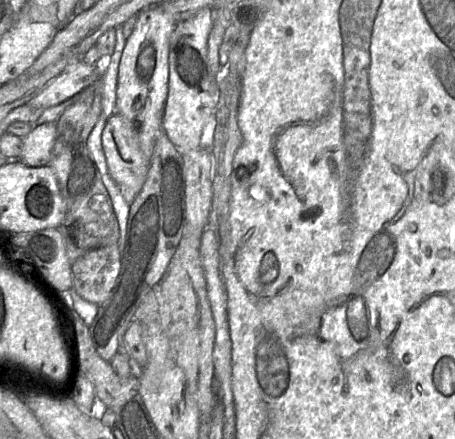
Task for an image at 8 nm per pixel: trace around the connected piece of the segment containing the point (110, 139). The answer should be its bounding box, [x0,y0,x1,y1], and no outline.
[102,113,150,204]

